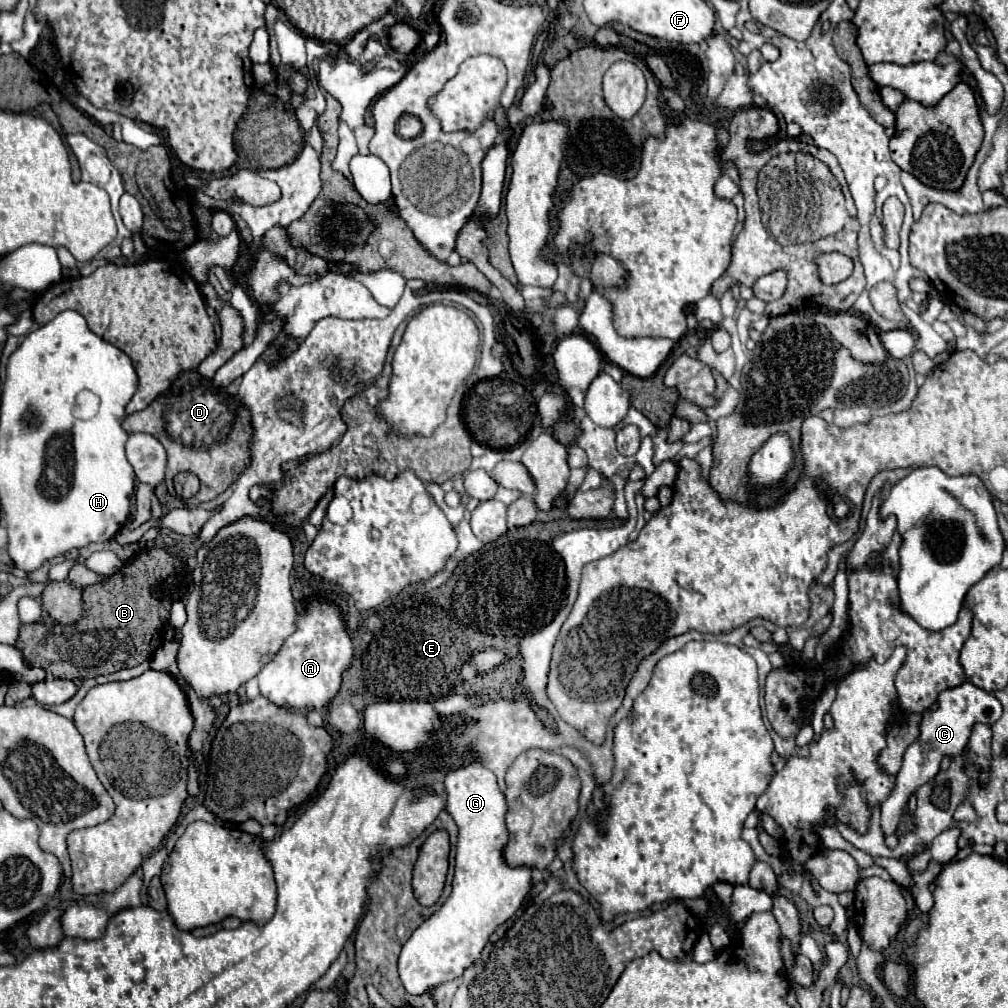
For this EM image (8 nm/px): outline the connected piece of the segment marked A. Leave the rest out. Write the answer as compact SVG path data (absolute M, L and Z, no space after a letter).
M313 601L309 609L297 617L297 631L283 643L275 659L259 671L261 695L279 707L321 711L337 695L341 677L349 669L351 659L353 645L339 609L329 603Z

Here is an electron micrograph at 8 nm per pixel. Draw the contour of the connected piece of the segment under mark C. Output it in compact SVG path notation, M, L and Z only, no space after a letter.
M963 683L959 687L945 689L939 693L939 699L923 711L923 719L919 723L919 737L905 749L903 765L901 765L901 771L897 773L897 785L891 791L891 795L885 799L885 803L881 805L881 825L883 825L885 835L895 833L907 799L913 795L917 787L925 785L939 773L941 761L945 757L957 757L963 753L973 725L977 723L993 725L1001 717L1001 713L1003 713L1003 707L999 699L993 693L987 693L975 687L973 683Z

